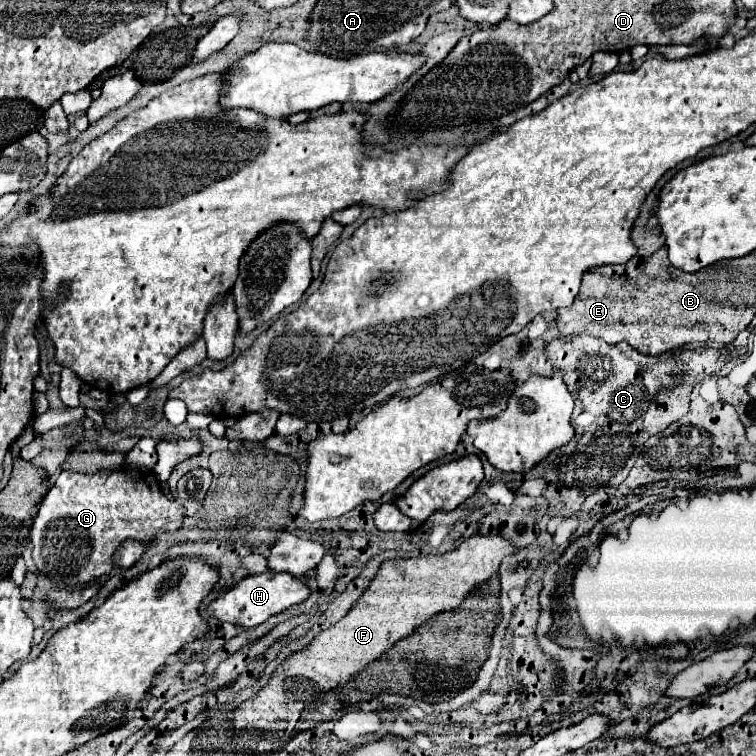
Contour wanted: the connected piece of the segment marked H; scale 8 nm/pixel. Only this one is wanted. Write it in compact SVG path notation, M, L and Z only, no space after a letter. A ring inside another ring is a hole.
M265 571L261 575L249 575L243 581L239 581L231 591L223 593L217 601L213 601L207 609L207 613L219 621L227 621L233 625L239 625L243 629L257 627L265 623L271 615L287 611L291 605L303 603L311 595L311 589L305 585L305 581L289 575L289 573L277 573L277 571Z

